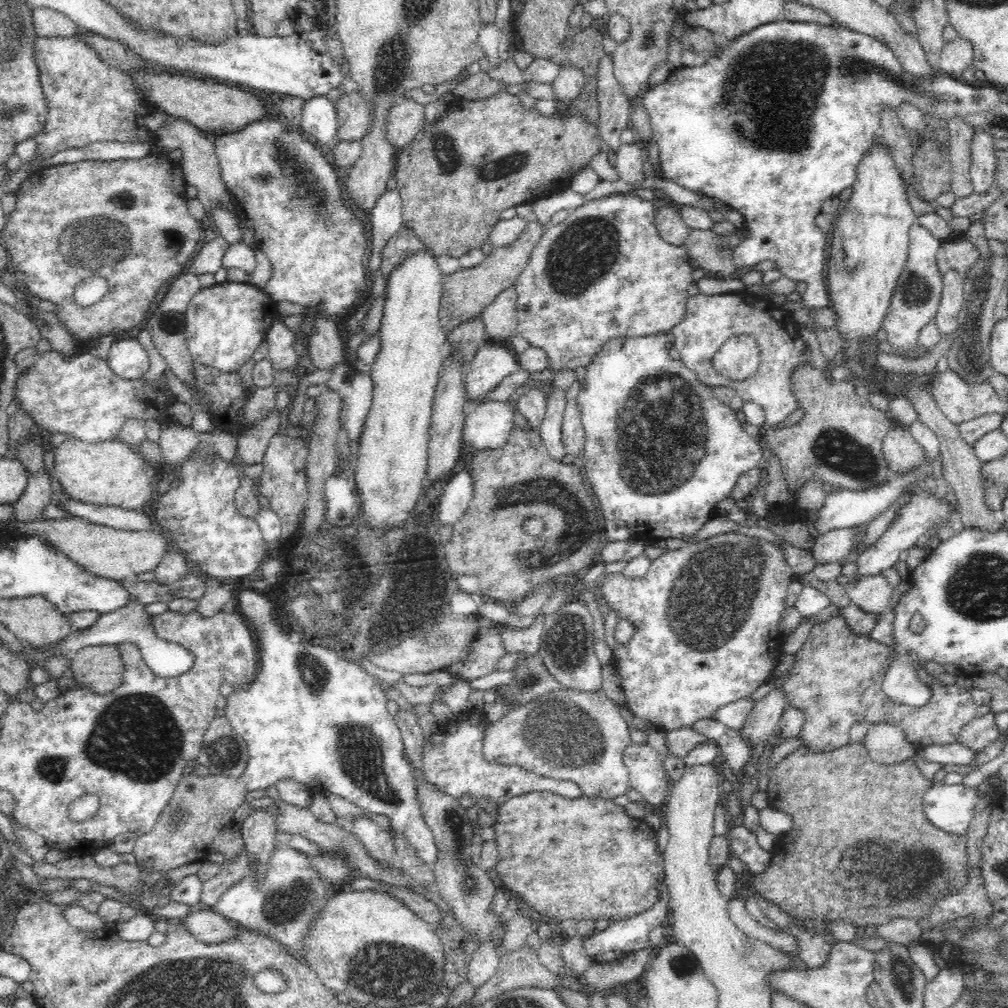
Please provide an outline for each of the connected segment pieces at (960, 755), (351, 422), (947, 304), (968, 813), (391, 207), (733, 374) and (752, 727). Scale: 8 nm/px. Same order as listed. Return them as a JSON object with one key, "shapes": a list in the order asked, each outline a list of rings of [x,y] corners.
{"shapes":[[[[935,742],[924,744],[924,748],[918,750],[918,754],[928,760],[928,762],[938,762],[938,764],[962,764],[974,767],[976,752],[972,752],[967,746],[956,743],[939,745]]],[[[356,372],[350,378],[350,384],[352,396],[346,400],[350,418],[344,422],[344,430],[348,432],[348,442],[352,444],[356,438],[361,438],[364,420],[372,404],[374,383],[370,380],[370,375]]],[[[952,269],[943,274],[943,290],[940,307],[936,314],[938,336],[950,334],[960,326],[958,318],[964,305],[964,279]]],[[[944,782],[934,783],[923,797],[925,815],[944,832],[966,834],[979,800],[977,792],[962,784],[948,786]]],[[[386,190],[375,208],[370,212],[370,258],[368,258],[368,270],[376,272],[381,268],[382,248],[390,242],[396,232],[403,225],[403,211],[400,192]]],[[[741,335],[724,341],[712,356],[712,366],[724,377],[744,380],[760,366],[760,351],[752,336]]],[[[775,686],[762,701],[754,702],[746,726],[738,733],[740,738],[755,741],[758,745],[774,740],[773,736],[786,709],[785,701],[784,688],[778,690]]]]}

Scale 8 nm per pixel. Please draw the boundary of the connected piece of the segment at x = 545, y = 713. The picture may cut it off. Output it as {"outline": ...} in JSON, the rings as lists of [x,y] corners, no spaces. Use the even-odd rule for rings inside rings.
{"outline":[[[602,689],[592,693],[557,690],[516,707],[504,718],[494,722],[483,740],[483,755],[496,764],[518,764],[564,785],[574,783],[581,789],[583,797],[612,800],[626,795],[631,788],[629,770],[623,763],[624,751],[630,742],[630,728],[626,720],[616,703]]]}

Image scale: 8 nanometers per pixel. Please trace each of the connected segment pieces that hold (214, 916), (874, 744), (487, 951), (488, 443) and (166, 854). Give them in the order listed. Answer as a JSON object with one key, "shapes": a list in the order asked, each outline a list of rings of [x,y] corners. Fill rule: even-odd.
{"shapes":[[[[192,909],[180,922],[187,926],[187,931],[200,943],[213,944],[230,942],[238,938],[239,924],[210,910]]],[[[872,724],[859,740],[870,753],[872,760],[888,766],[904,762],[914,755],[914,746],[903,734],[902,728],[892,724]]],[[[492,942],[492,944],[480,944],[474,951],[472,960],[466,970],[466,980],[477,989],[484,981],[487,981],[497,970],[500,962],[501,944]]],[[[486,401],[478,404],[473,410],[468,410],[462,430],[462,442],[464,448],[470,448],[474,452],[478,450],[492,450],[506,444],[510,430],[516,426],[514,419],[515,407],[508,401]]],[[[184,775],[152,830],[139,835],[133,850],[135,864],[141,871],[144,862],[151,860],[152,870],[165,875],[184,864],[204,862],[212,853],[221,852],[225,862],[232,861],[243,847],[241,833],[234,829],[234,812],[248,799],[248,794],[241,776]]]]}

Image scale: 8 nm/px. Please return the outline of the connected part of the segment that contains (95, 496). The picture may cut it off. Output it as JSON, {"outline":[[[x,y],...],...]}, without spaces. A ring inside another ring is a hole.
{"outline":[[[68,438],[54,450],[54,474],[67,498],[86,504],[145,510],[154,502],[153,476],[144,470],[144,458],[125,442],[100,441],[90,444],[78,438]]]}

